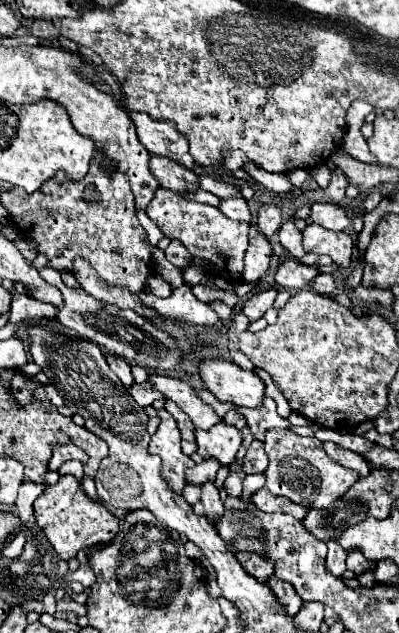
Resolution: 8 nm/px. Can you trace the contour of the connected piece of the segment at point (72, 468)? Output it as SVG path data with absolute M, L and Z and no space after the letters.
M68 460L68 462L64 462L64 464L58 468L58 474L60 474L60 476L72 474L72 476L76 476L76 478L82 482L82 478L84 478L82 462L80 462L80 460Z

